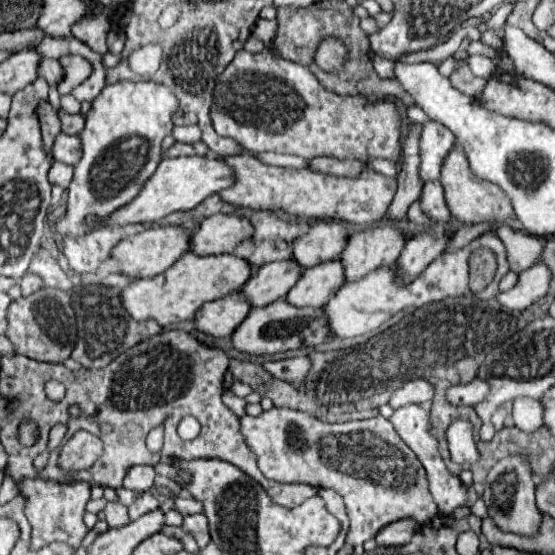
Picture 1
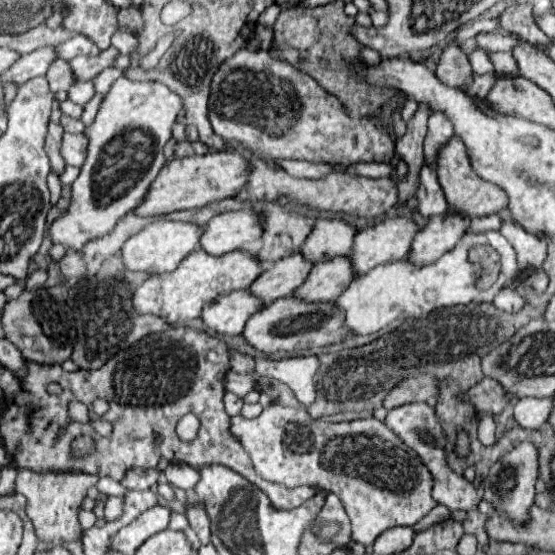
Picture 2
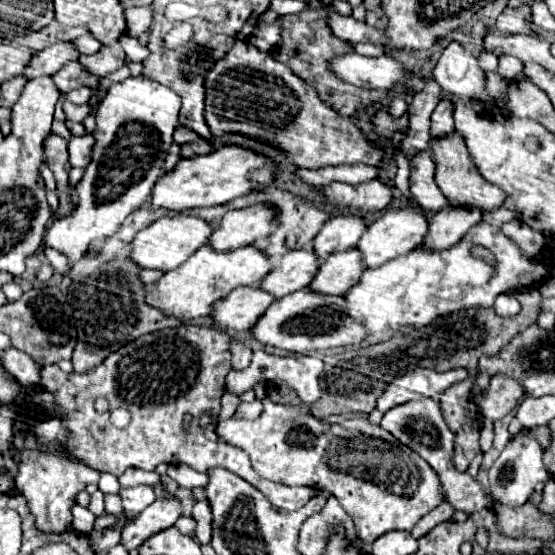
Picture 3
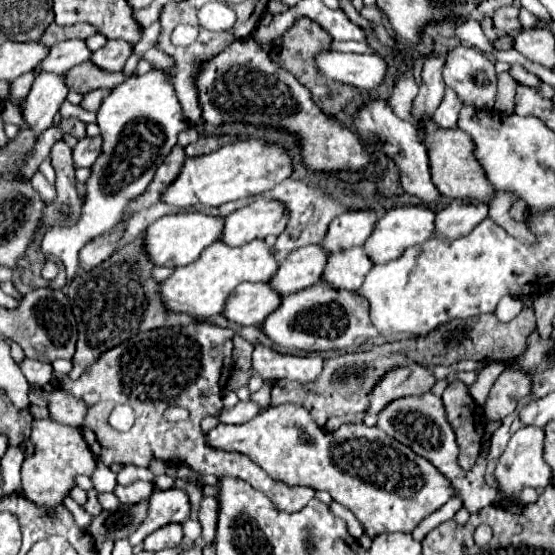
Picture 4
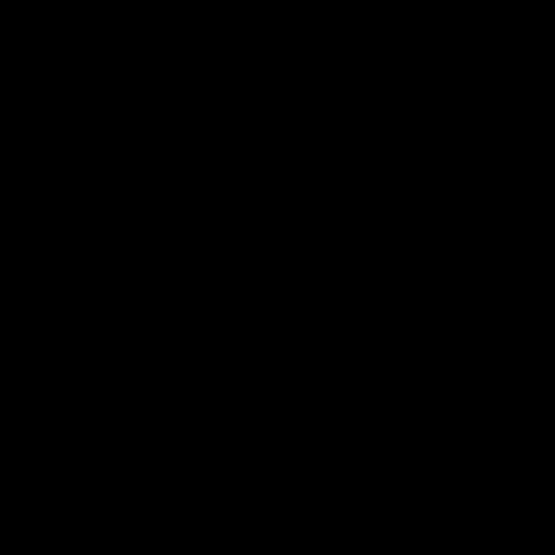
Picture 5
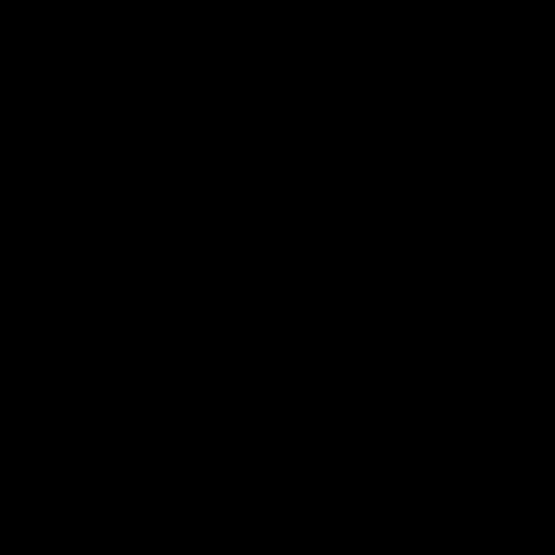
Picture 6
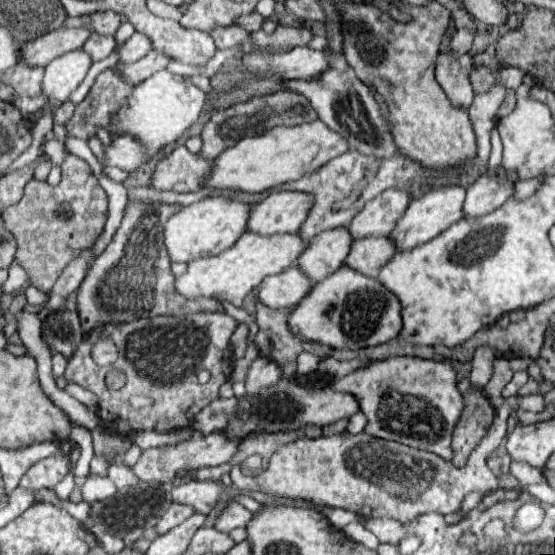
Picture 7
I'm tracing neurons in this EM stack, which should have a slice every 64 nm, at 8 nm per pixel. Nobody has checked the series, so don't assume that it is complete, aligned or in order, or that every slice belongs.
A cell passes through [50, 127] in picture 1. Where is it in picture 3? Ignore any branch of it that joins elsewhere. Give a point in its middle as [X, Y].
[56, 150]

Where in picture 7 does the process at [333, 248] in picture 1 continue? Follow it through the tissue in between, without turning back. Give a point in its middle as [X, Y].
[382, 214]

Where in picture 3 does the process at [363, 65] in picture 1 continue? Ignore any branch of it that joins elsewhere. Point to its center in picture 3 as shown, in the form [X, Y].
[307, 44]

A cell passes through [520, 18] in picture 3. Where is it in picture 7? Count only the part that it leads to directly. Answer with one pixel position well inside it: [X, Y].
[485, 10]

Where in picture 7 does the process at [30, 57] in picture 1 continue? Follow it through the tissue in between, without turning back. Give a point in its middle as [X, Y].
[100, 47]

